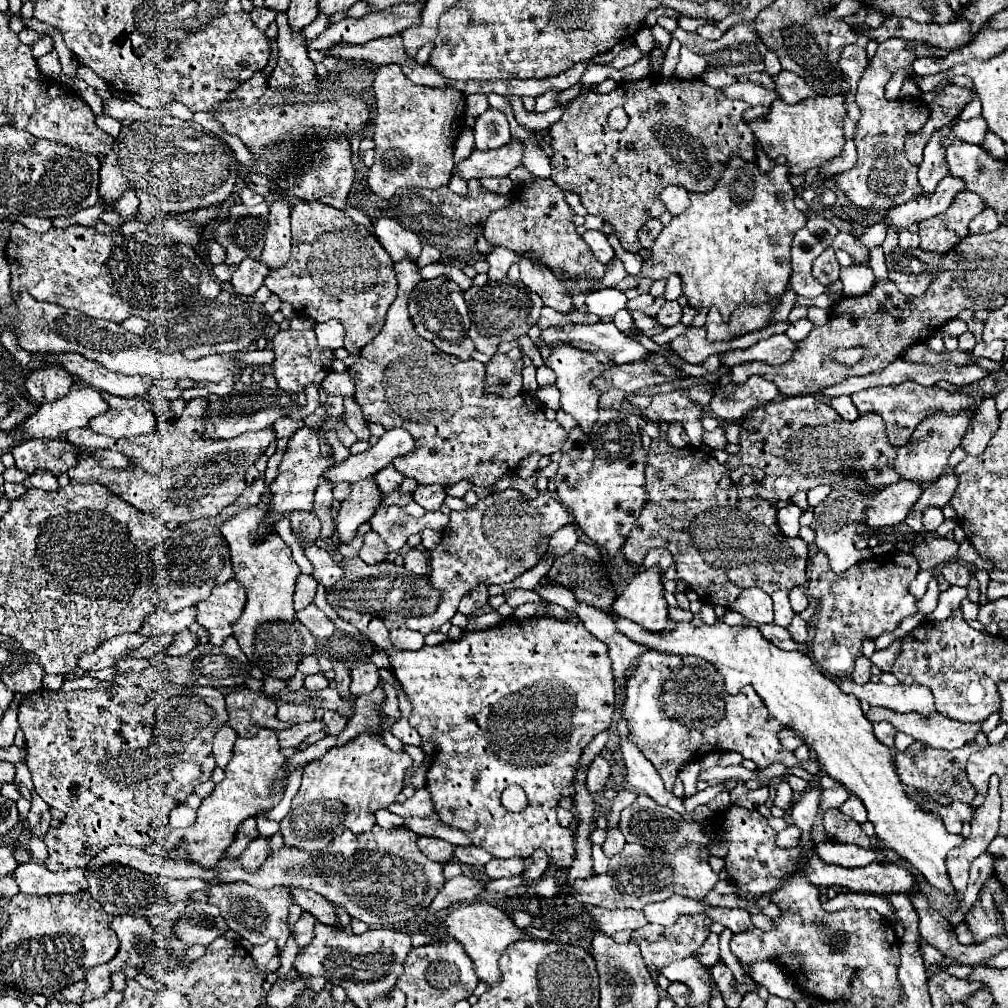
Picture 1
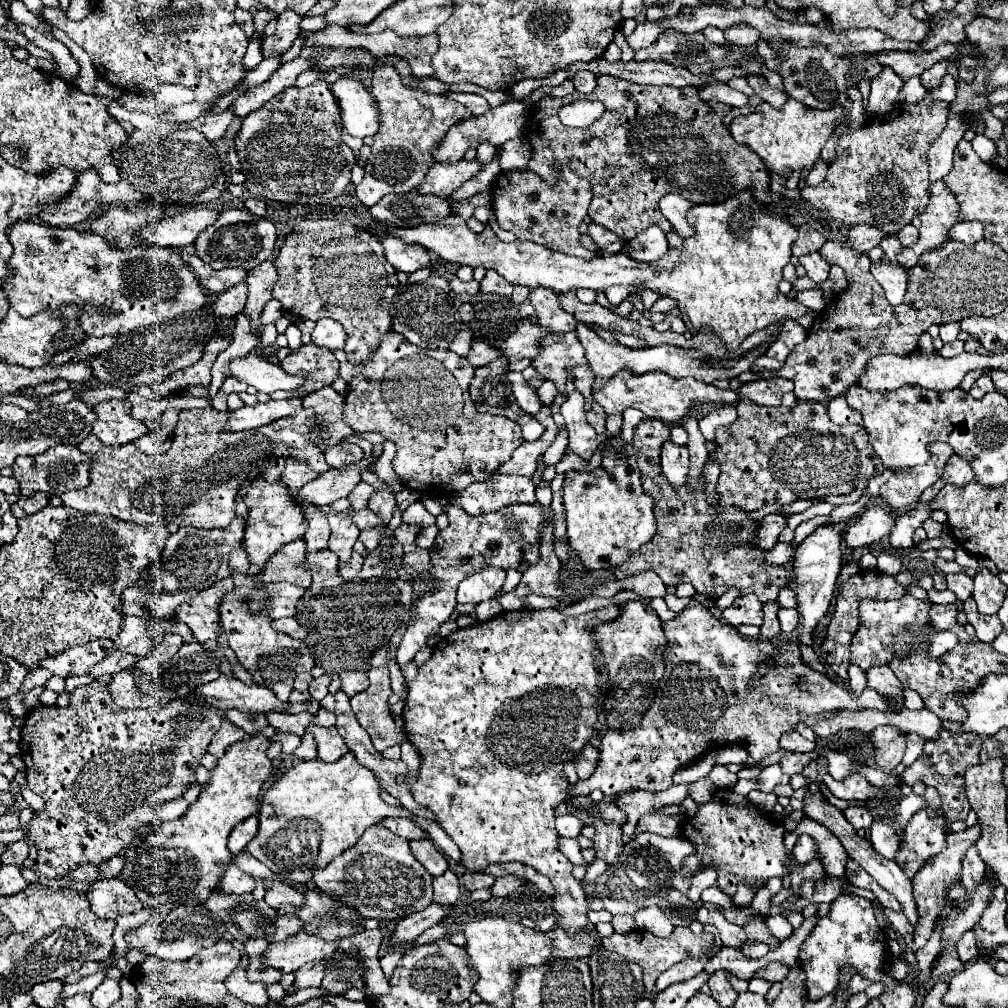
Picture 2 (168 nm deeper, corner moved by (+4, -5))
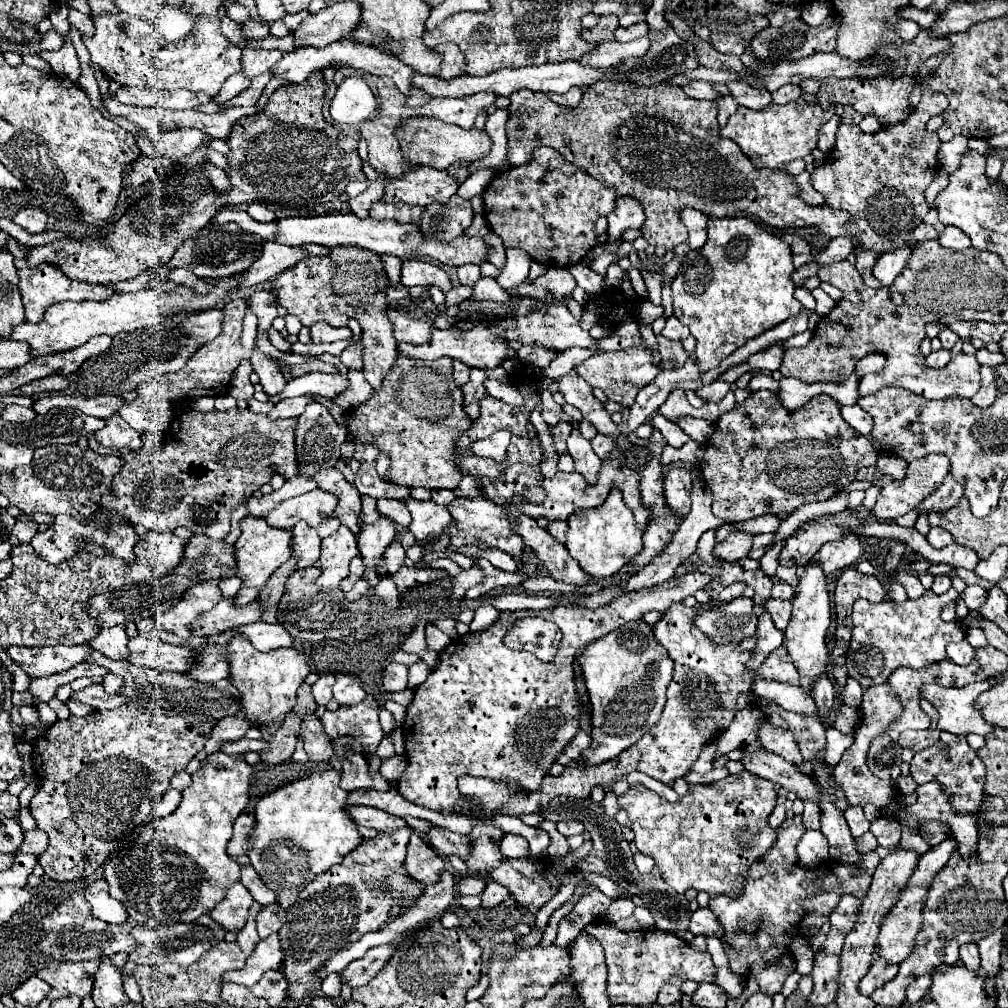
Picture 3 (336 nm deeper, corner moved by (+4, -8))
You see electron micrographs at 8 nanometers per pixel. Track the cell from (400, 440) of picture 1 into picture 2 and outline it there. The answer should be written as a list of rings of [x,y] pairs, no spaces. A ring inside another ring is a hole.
[[[374,457],[362,459],[354,465],[348,467],[340,467],[340,469],[330,469],[328,473],[320,475],[318,479],[310,481],[308,485],[304,485],[296,495],[294,501],[298,501],[298,505],[332,505],[334,501],[348,497],[354,489],[354,485],[360,483],[360,473],[368,469],[368,465],[374,461]]]

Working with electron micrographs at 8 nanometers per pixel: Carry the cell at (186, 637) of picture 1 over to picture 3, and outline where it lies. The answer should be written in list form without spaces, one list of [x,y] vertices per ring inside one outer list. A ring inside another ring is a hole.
[[[130,638],[130,662],[140,668],[154,668],[154,670],[170,670],[170,672],[184,672],[188,658],[192,656],[190,648],[172,646],[154,638]]]

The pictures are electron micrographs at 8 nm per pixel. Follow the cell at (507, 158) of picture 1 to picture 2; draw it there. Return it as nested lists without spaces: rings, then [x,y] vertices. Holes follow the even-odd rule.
[[[460,161],[454,165],[434,163],[428,169],[428,175],[416,189],[420,195],[438,195],[448,199],[464,181],[474,177],[478,171],[482,171],[482,165],[478,161]]]

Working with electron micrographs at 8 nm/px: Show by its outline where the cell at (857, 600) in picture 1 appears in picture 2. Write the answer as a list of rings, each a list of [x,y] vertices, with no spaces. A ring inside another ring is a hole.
[[[860,569],[858,573],[850,575],[850,579],[840,587],[838,595],[836,595],[836,611],[834,617],[828,625],[828,635],[820,647],[820,655],[824,665],[832,671],[832,675],[840,677],[842,681],[848,679],[848,665],[850,665],[850,639],[858,629],[858,603],[862,599],[876,599],[876,601],[886,601],[886,599],[900,599],[906,593],[906,589],[902,585],[896,583],[896,579],[892,575],[886,575],[878,569],[868,571],[868,569]]]

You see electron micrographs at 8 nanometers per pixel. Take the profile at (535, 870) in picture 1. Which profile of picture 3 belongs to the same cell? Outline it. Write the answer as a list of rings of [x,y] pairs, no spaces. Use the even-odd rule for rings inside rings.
[[[490,882],[488,886],[486,886],[486,890],[482,892],[482,906],[484,908],[492,908],[492,906],[498,906],[502,900],[504,900],[504,894],[506,894],[506,898],[510,896],[510,892],[504,888],[504,886],[500,886],[498,882]]]

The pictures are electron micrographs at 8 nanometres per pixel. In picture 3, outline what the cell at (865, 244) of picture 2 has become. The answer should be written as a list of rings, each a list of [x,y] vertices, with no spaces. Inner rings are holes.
[[[838,236],[838,238],[834,238],[830,244],[828,244],[828,248],[816,258],[816,262],[820,264],[820,262],[840,262],[840,260],[846,260],[848,258],[848,254],[854,254],[856,252],[856,244],[850,240],[850,238],[846,238],[846,236]]]

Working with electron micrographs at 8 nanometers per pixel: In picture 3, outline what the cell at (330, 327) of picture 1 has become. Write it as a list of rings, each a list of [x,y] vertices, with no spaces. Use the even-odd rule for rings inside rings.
[[[316,322],[312,328],[310,328],[310,334],[312,334],[312,342],[314,344],[324,344],[324,342],[338,342],[338,340],[350,340],[352,338],[352,332],[350,328],[332,328],[330,324],[326,322]]]

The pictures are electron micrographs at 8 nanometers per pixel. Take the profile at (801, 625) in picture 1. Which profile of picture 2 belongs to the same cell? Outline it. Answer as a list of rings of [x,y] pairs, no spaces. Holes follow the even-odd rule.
[[[780,607],[778,609],[778,621],[780,621],[780,627],[782,627],[782,633],[786,635],[792,635],[800,623],[800,615],[796,609],[784,609]]]

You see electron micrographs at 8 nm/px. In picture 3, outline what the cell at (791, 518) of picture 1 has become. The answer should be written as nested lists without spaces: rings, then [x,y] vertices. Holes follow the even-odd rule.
[[[732,532],[724,542],[718,542],[714,546],[712,554],[718,558],[726,558],[728,562],[748,558],[748,552],[752,550],[752,538],[754,534],[748,532]]]

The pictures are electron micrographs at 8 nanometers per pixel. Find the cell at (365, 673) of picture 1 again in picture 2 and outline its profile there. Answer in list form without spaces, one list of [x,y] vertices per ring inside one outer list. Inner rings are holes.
[[[340,671],[338,677],[342,681],[340,689],[348,697],[354,697],[356,693],[362,693],[368,687],[368,675],[364,671]]]

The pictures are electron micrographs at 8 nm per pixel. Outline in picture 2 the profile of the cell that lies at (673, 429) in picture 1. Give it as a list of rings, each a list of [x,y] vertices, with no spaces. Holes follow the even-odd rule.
[[[670,441],[662,447],[662,471],[672,483],[672,487],[680,487],[688,479],[688,449],[684,445],[674,445]]]

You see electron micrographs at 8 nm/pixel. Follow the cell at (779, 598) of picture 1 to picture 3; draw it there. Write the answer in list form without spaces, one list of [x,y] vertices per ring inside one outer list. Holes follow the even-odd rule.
[[[764,612],[764,614],[758,618],[756,638],[758,638],[758,642],[756,642],[756,648],[754,648],[754,656],[752,656],[752,660],[748,660],[752,668],[758,668],[758,666],[766,660],[766,656],[768,656],[774,648],[782,646],[782,642],[784,642],[784,634],[774,626],[772,618],[768,616],[768,612]]]

